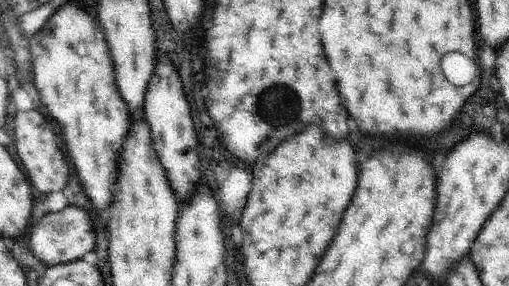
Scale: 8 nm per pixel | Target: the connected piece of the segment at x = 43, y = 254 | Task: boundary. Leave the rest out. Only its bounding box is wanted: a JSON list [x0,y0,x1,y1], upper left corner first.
[31,205,97,266]

